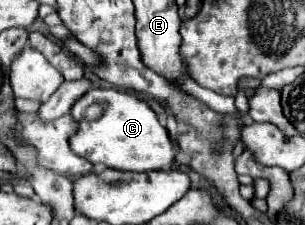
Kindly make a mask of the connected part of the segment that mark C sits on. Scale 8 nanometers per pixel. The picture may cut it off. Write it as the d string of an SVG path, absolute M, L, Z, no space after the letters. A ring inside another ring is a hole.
M93 88L75 102L75 108L71 108L71 116L77 122L77 130L69 140L71 150L93 164L133 172L163 170L173 164L173 150L167 130L159 124L157 114L151 110L151 106L129 92L121 92L115 88L109 90ZM93 104L103 106L103 114L95 120L87 120L83 112L87 106Z

